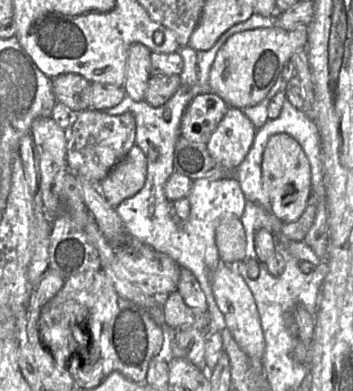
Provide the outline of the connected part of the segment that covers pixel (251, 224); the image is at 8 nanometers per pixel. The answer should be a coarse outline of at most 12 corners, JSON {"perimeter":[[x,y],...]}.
{"perimeter":[[246,202],[240,219],[246,257],[260,262],[254,245],[260,229],[281,233],[283,222],[259,204]]}

